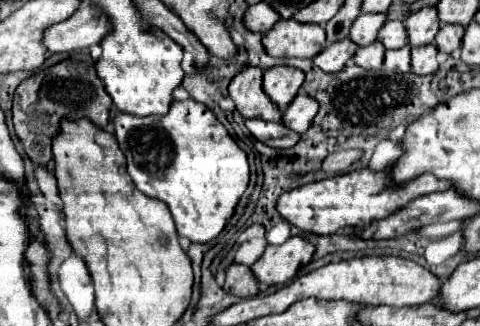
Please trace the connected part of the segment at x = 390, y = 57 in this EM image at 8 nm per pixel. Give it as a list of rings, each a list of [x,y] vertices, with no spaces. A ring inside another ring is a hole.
[[[398,48],[398,50],[388,50],[384,58],[384,66],[390,72],[410,72],[410,48]]]

